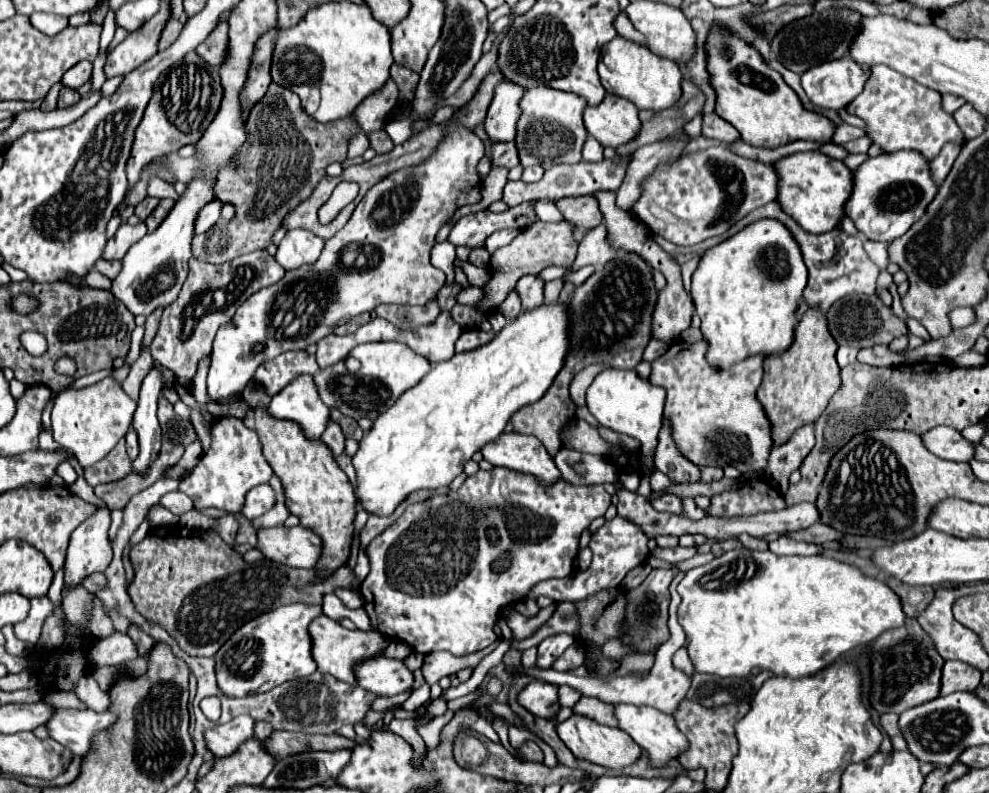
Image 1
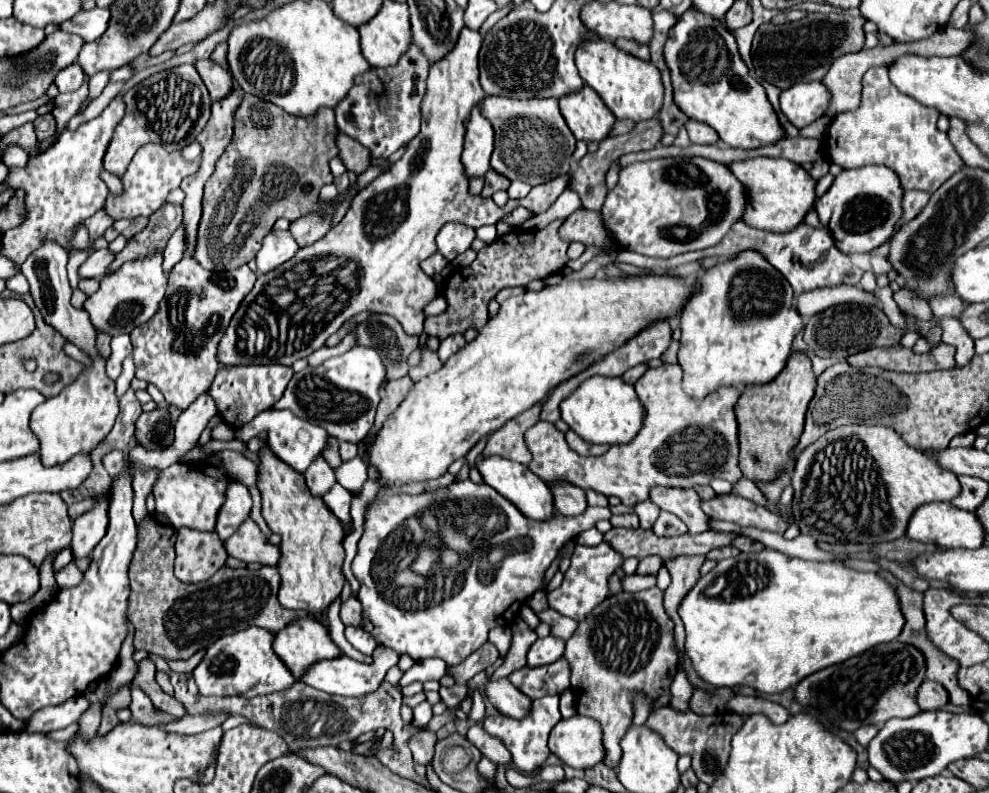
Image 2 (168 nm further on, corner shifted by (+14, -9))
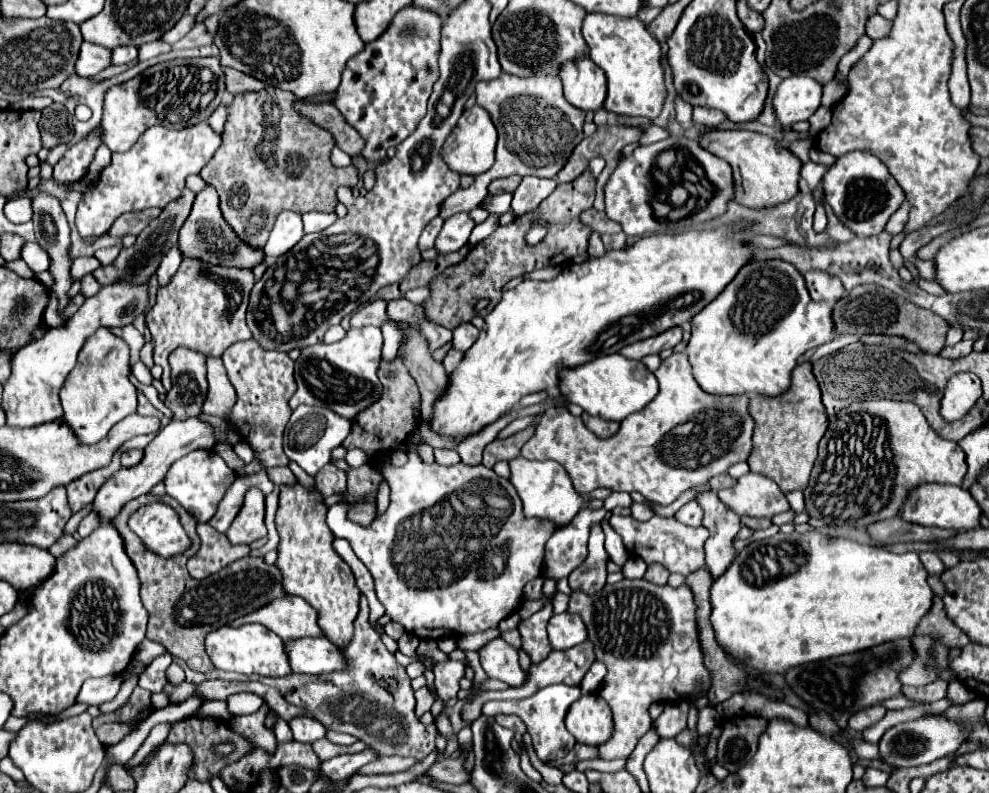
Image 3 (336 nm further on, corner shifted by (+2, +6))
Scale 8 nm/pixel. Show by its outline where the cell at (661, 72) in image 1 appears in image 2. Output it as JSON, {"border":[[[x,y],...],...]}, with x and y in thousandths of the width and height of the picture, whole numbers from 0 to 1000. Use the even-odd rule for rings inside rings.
{"border":[[[607,47],[590,49],[582,67],[582,84],[593,107],[597,107],[613,130],[613,135],[621,142],[623,150],[639,150],[641,155],[661,150],[669,135],[671,110],[667,102],[667,90],[657,79],[643,74],[641,69],[623,62],[619,52],[611,52]]]}

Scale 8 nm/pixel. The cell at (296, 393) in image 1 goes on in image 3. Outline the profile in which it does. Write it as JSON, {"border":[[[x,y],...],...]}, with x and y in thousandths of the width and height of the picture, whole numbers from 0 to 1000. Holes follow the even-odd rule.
{"border":[[[301,512],[287,540],[287,573],[295,578],[303,590],[307,590],[313,600],[317,600],[328,585],[334,583],[334,570],[348,557],[354,537],[354,530],[348,530],[346,525],[340,525],[336,517],[330,517],[326,512]]]}

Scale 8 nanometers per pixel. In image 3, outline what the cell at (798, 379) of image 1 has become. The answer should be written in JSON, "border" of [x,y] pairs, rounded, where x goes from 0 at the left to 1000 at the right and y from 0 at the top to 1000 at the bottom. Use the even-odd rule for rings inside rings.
{"border":[[[813,456],[801,467],[801,484],[795,494],[787,499],[758,499],[758,522],[762,527],[762,567],[756,578],[758,593],[781,603],[791,620],[811,618],[813,610],[817,610],[827,557],[837,540],[821,459]]]}

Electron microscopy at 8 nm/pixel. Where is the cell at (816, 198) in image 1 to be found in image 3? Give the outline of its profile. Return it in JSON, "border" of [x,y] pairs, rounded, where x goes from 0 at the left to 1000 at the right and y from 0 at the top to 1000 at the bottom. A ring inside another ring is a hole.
{"border":[[[722,164],[714,169],[708,182],[720,194],[736,202],[742,214],[744,227],[744,247],[742,255],[752,257],[756,262],[781,262],[801,252],[807,240],[811,202],[799,189],[793,187],[785,174],[777,174],[772,169],[756,166],[756,164]]]}

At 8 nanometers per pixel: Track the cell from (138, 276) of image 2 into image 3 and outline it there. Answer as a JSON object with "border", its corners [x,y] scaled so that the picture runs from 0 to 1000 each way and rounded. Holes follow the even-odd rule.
{"border":[[[119,353],[115,358],[109,358],[101,363],[99,371],[93,376],[87,376],[87,381],[79,388],[79,393],[67,406],[63,414],[51,414],[40,429],[28,434],[22,439],[14,454],[12,454],[12,472],[8,482],[4,484],[2,497],[2,515],[6,520],[6,537],[12,540],[34,540],[40,535],[49,535],[63,527],[61,502],[59,494],[65,484],[65,477],[77,459],[77,449],[85,434],[85,429],[91,424],[91,419],[97,419],[97,414],[117,414],[133,409],[138,398],[146,396],[152,381],[150,373],[150,356],[138,358],[133,353]]]}

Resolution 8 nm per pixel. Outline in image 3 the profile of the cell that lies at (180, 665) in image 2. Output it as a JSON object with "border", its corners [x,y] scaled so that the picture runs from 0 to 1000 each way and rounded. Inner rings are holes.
{"border":[[[287,752],[287,757],[277,757],[277,762],[271,762],[267,767],[263,767],[263,772],[255,772],[247,779],[240,779],[234,784],[235,791],[241,791],[249,784],[261,784],[265,789],[269,789],[271,794],[275,794],[277,799],[281,799],[287,810],[293,807],[303,807],[303,805],[311,805],[311,802],[328,802],[326,792],[322,789],[322,772],[307,757],[301,752]]]}

